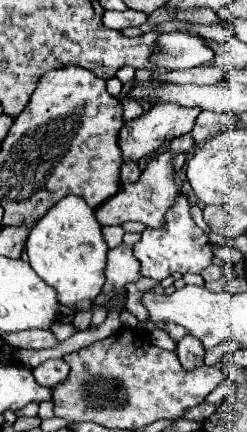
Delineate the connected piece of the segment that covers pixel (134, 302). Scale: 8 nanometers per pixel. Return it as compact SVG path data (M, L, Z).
M132 286L132 288L126 288L128 290L128 300L126 300L126 310L130 310L138 320L144 320L148 314L144 312L142 304L140 304L140 298L138 298L138 292L140 292L140 286Z

